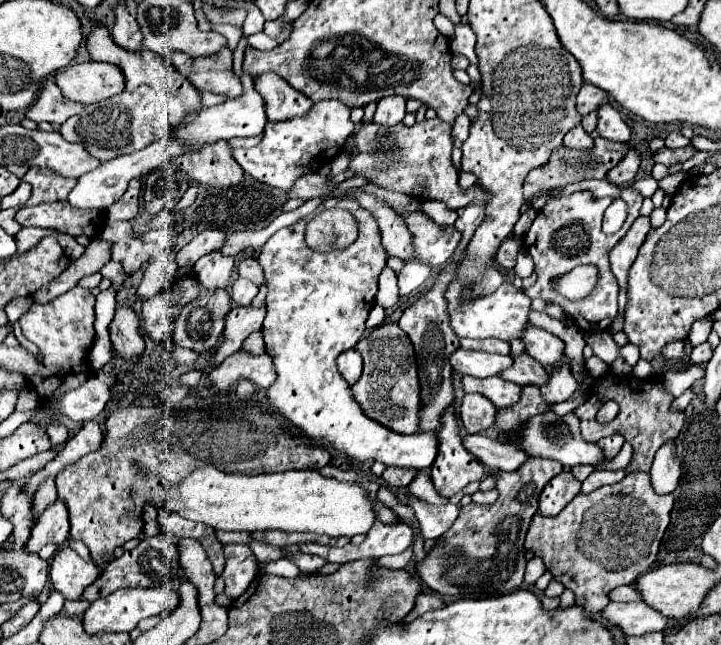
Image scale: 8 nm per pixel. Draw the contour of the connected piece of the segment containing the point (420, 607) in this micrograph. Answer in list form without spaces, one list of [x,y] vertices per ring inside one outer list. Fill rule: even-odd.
[[[421,593],[419,597],[417,597],[417,603],[415,603],[415,607],[413,607],[413,611],[403,619],[403,623],[407,625],[407,623],[411,623],[413,619],[417,619],[417,617],[421,617],[423,613],[427,613],[427,611],[433,611],[433,609],[441,609],[445,603],[439,599],[439,597],[435,597],[435,595],[425,595],[425,593]]]

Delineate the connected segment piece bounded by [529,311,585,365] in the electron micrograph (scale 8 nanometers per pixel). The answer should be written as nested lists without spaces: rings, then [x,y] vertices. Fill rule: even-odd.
[[[531,311],[529,313],[529,321],[535,327],[543,327],[545,331],[557,335],[559,339],[565,341],[567,349],[565,355],[569,361],[585,365],[585,357],[583,357],[583,347],[585,347],[585,339],[583,339],[583,331],[577,325],[565,325],[563,321],[551,319],[547,313],[539,313],[539,311]]]

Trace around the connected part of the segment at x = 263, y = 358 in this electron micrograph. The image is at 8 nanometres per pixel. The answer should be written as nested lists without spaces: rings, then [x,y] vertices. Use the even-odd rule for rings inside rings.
[[[241,349],[227,357],[219,367],[213,367],[209,379],[213,393],[227,393],[241,379],[249,379],[259,387],[269,387],[275,379],[275,367],[267,353],[253,355]]]

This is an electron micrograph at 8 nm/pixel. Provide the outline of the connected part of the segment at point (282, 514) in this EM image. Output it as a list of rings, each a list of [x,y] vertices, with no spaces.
[[[203,465],[195,469],[187,479],[171,489],[171,497],[165,503],[167,511],[177,511],[181,517],[191,521],[201,521],[217,531],[311,531],[317,535],[331,537],[353,537],[367,533],[377,521],[377,511],[371,503],[369,493],[363,485],[353,481],[339,481],[333,477],[323,477],[319,471],[285,471],[269,475],[233,475],[217,471],[215,467]]]

